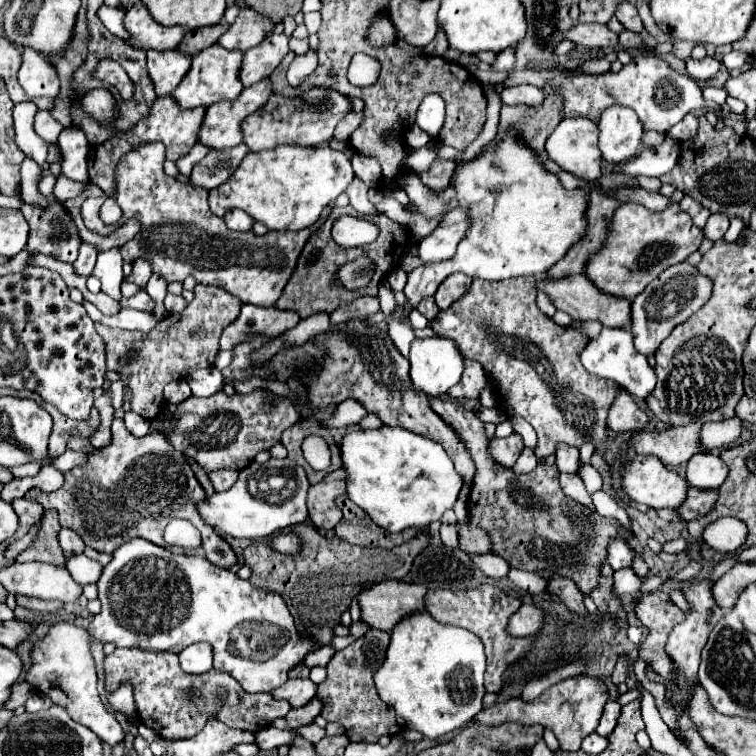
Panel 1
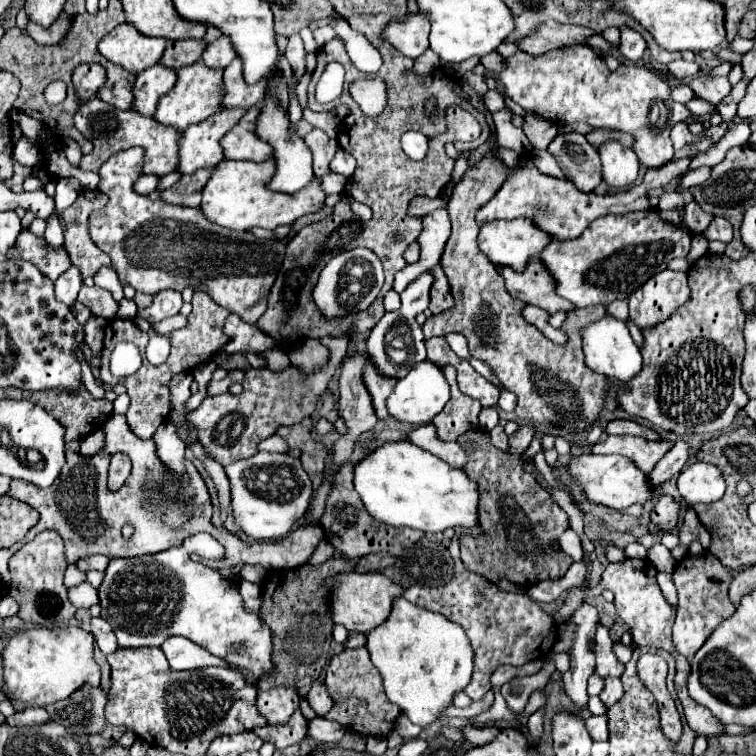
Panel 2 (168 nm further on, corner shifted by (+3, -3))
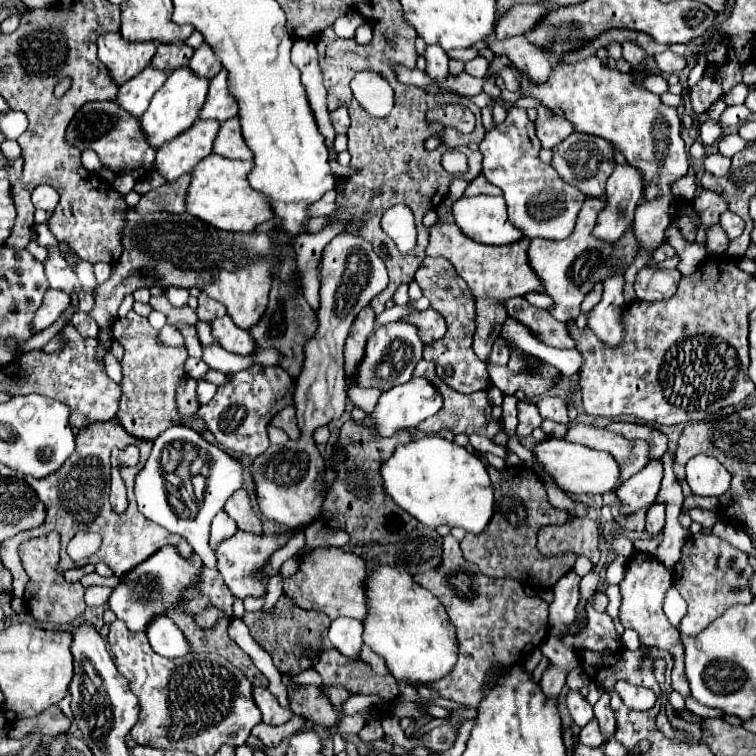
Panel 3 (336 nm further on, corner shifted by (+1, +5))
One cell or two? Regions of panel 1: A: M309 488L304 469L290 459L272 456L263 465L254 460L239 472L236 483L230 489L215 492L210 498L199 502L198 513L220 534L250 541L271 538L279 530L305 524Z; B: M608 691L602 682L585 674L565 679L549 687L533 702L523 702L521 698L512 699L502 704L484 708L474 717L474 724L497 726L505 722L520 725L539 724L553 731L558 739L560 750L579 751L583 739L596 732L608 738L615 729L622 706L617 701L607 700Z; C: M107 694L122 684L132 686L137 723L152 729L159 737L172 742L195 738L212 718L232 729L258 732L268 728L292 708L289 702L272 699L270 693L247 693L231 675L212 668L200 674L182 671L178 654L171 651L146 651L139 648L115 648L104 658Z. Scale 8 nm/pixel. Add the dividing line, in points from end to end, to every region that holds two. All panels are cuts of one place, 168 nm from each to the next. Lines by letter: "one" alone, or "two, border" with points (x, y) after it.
A: one
B: two, border (607, 700), (603, 705), (596, 731)
C: one

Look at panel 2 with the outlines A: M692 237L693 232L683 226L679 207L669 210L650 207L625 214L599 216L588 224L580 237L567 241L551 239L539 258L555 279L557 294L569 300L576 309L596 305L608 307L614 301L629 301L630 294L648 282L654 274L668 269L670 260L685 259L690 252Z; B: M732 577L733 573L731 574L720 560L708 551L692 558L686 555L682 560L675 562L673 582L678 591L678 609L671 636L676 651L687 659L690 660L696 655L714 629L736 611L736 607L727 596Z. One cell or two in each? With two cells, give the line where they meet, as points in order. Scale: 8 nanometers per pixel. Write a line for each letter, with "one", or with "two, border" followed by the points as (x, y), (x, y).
A: one
B: one

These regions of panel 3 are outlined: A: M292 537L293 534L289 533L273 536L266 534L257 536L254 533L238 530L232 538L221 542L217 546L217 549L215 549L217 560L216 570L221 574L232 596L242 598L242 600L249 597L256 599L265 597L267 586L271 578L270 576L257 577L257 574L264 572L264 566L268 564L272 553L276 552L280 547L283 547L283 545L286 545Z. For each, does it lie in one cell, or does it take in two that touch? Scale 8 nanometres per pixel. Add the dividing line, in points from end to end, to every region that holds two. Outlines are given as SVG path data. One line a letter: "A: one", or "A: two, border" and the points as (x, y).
A: one

